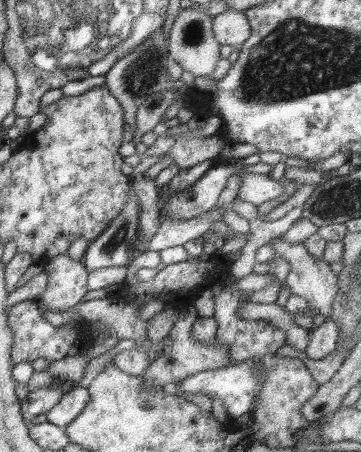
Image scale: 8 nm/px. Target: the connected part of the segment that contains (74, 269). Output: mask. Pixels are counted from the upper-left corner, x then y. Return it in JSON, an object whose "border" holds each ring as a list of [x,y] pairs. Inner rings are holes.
{"border":[[[64,254],[43,264],[44,272],[48,274],[48,283],[37,299],[40,306],[61,313],[83,301],[89,291],[89,273],[81,261],[74,261]]]}

